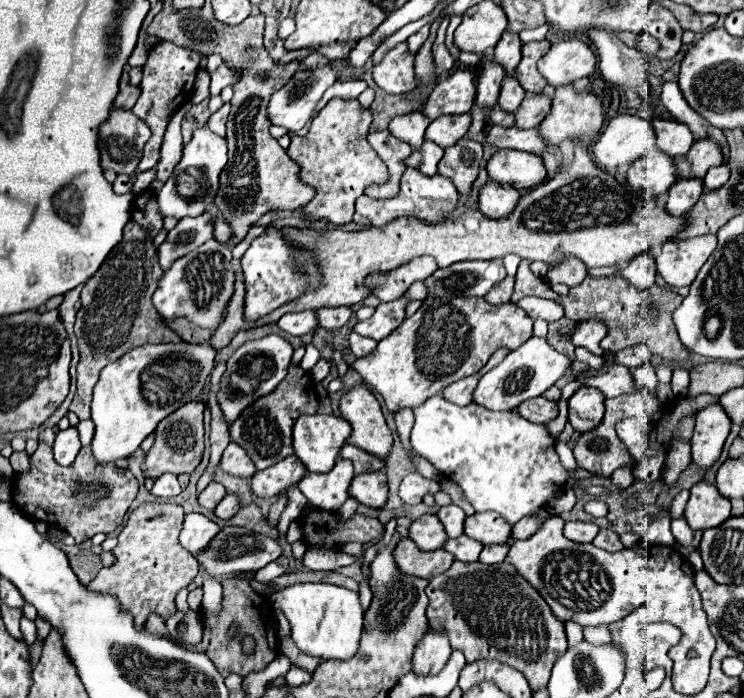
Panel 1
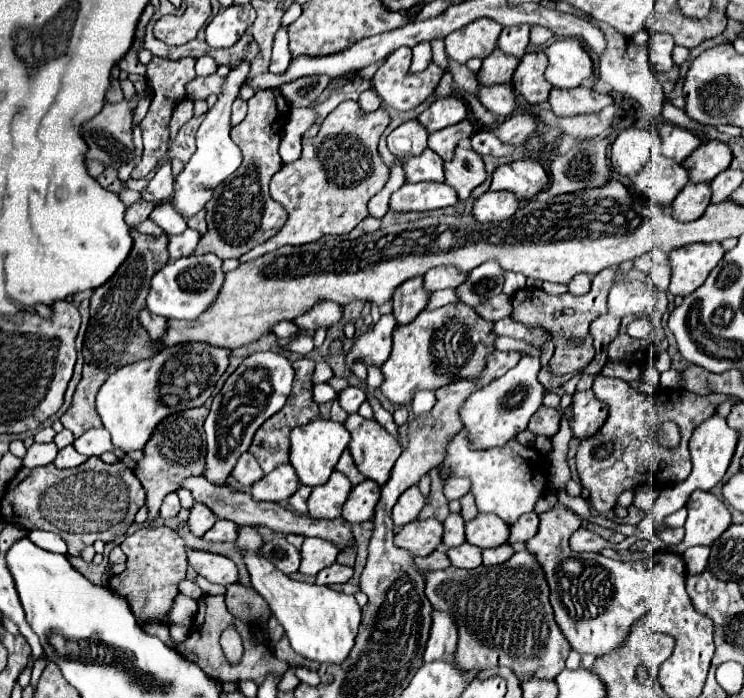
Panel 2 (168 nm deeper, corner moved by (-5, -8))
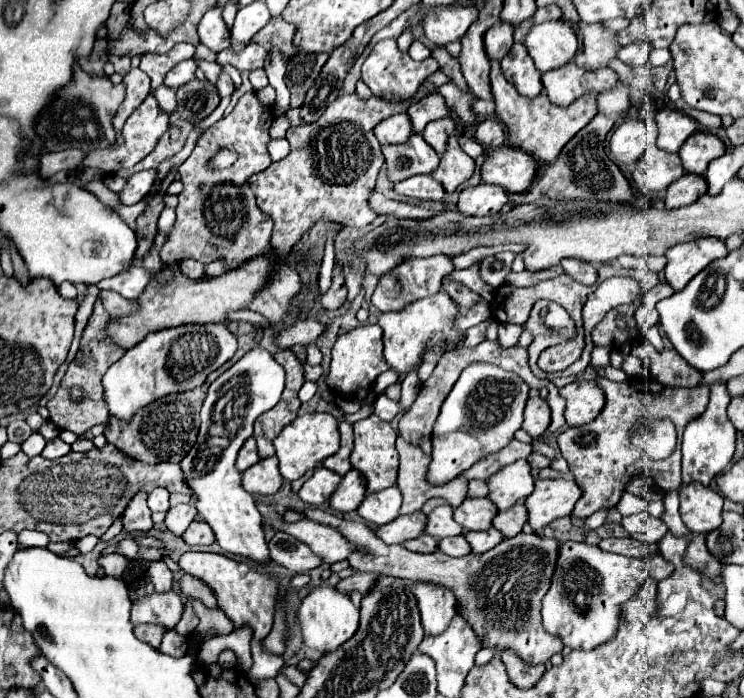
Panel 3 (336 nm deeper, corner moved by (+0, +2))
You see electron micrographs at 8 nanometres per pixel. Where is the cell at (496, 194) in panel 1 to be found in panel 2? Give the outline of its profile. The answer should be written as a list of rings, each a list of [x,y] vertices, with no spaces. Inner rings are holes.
[[[485,192],[473,204],[473,216],[479,222],[501,222],[517,212],[519,204],[511,192]]]

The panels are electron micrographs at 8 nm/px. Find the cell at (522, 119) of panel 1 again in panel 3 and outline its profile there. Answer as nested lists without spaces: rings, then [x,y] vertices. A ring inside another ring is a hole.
[[[488,118],[478,124],[476,138],[484,146],[502,146],[504,144],[504,124],[498,118]]]

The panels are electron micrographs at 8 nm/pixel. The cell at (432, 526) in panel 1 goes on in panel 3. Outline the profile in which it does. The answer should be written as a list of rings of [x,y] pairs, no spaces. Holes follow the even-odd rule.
[[[424,512],[404,514],[404,516],[398,516],[394,522],[378,526],[376,534],[386,544],[404,544],[404,542],[408,542],[412,538],[418,538],[424,532],[426,520],[428,518],[426,518]]]

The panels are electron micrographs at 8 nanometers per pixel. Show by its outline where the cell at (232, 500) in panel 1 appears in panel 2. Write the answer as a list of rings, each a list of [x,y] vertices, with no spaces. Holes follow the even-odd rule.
[[[217,520],[215,526],[203,534],[209,542],[233,542],[237,536],[237,524],[231,524],[229,520]]]

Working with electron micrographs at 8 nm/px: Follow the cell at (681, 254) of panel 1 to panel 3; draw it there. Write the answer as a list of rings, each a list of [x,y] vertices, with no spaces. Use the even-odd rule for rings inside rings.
[[[702,236],[690,242],[676,244],[666,251],[668,266],[666,266],[666,282],[674,290],[682,290],[700,270],[706,268],[714,258],[726,256],[728,250],[722,240]]]

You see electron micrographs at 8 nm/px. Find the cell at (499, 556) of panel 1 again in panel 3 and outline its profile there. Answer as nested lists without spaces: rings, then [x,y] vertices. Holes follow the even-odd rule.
[[[490,528],[486,532],[468,532],[466,534],[466,540],[470,542],[472,552],[482,554],[482,552],[492,550],[496,544],[500,544],[504,540],[504,536],[496,528]]]

